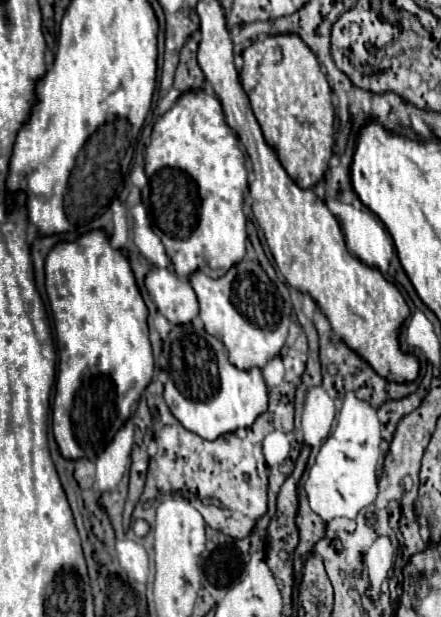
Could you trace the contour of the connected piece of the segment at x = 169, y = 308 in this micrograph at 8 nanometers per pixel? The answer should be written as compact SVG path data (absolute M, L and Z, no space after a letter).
M153 268L145 286L157 310L171 324L189 324L199 314L199 302L189 282L183 282L169 268Z

